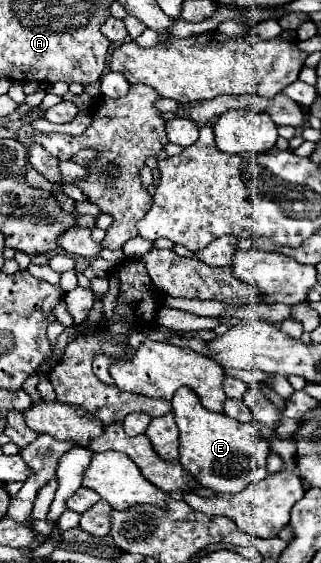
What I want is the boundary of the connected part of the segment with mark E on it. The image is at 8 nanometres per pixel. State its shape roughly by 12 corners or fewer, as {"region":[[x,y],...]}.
{"region":[[186,386],[172,412],[178,462],[238,494],[268,476],[256,424],[206,410]]}

